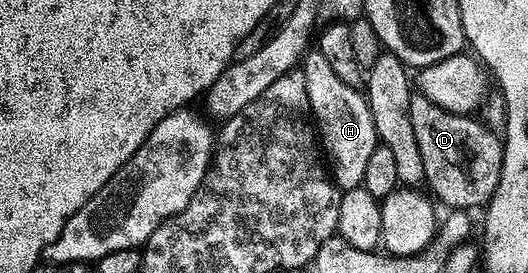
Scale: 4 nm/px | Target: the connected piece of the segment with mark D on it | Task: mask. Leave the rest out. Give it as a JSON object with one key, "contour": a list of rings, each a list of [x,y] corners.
{"contour":[[[415,94],[411,98],[411,127],[415,129],[415,142],[419,142],[419,154],[423,154],[425,184],[428,191],[438,201],[441,199],[449,210],[480,209],[488,205],[499,186],[502,137],[498,133],[497,137],[491,129],[473,119],[477,118],[443,110],[426,96]]]}

